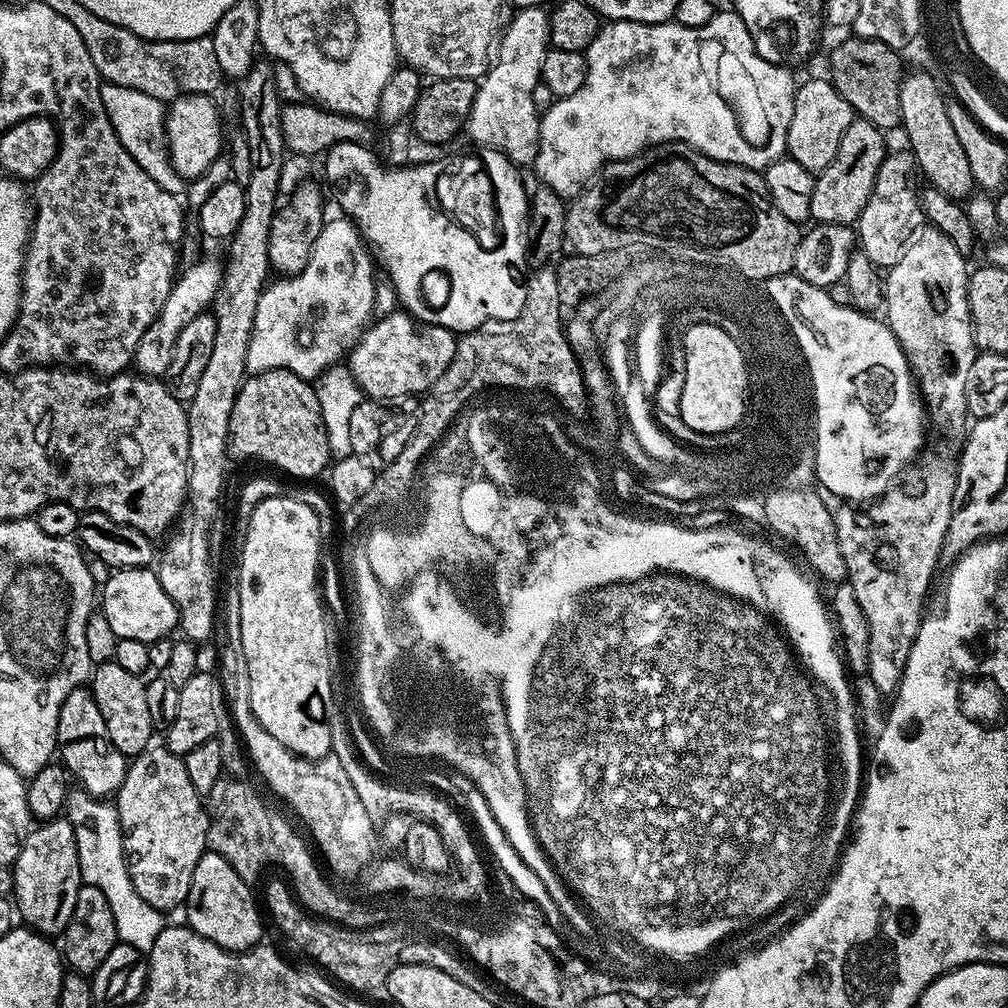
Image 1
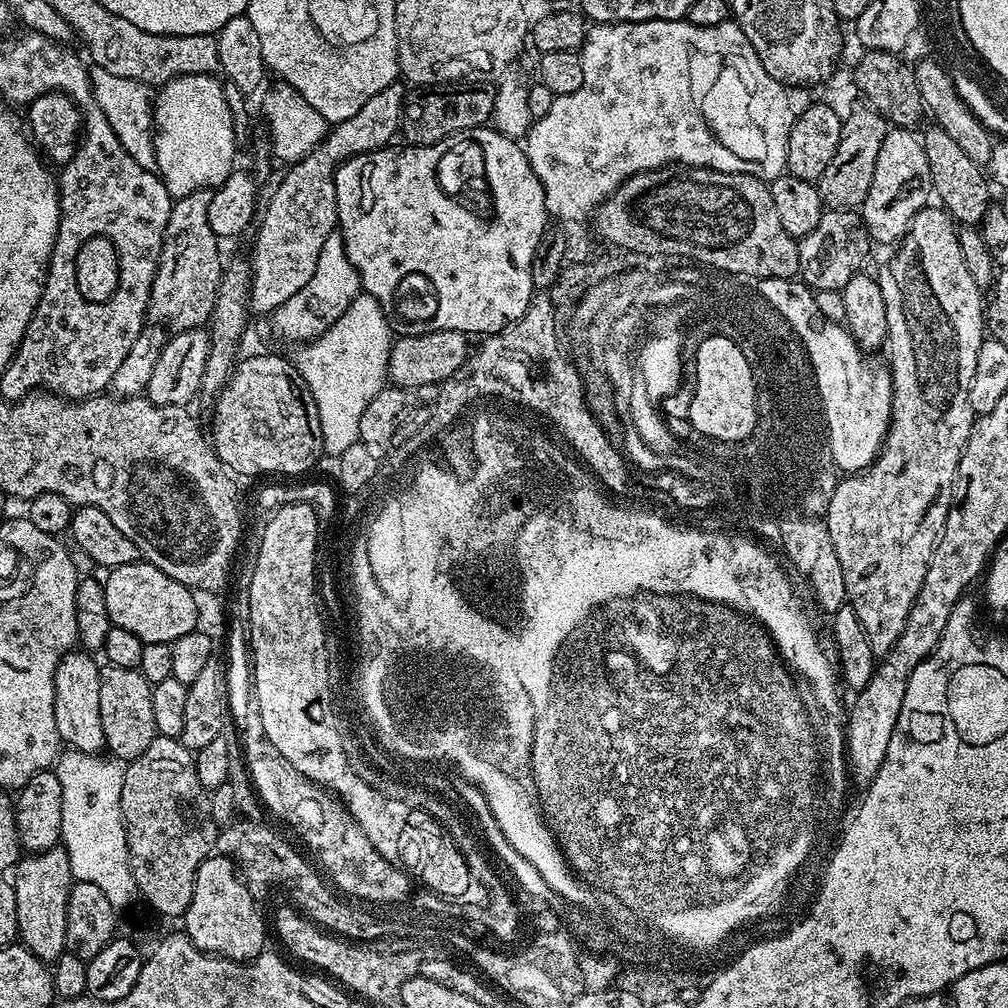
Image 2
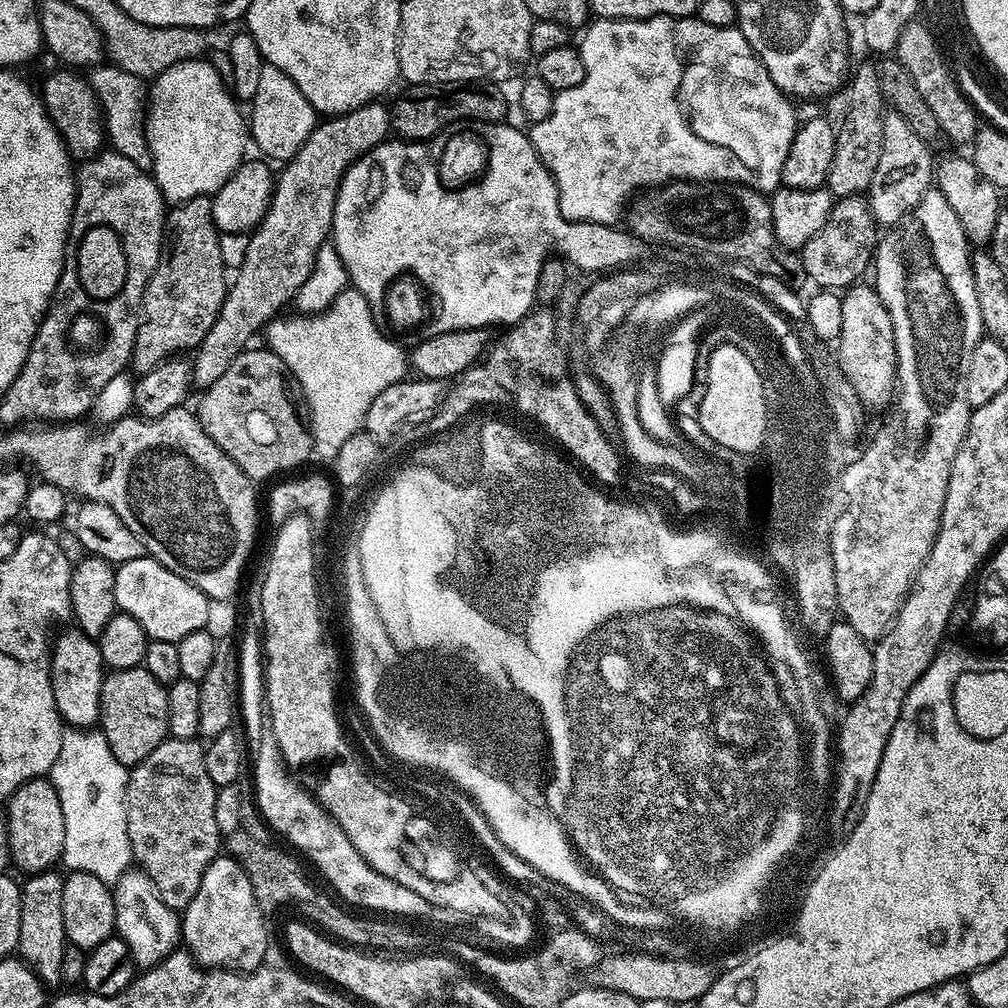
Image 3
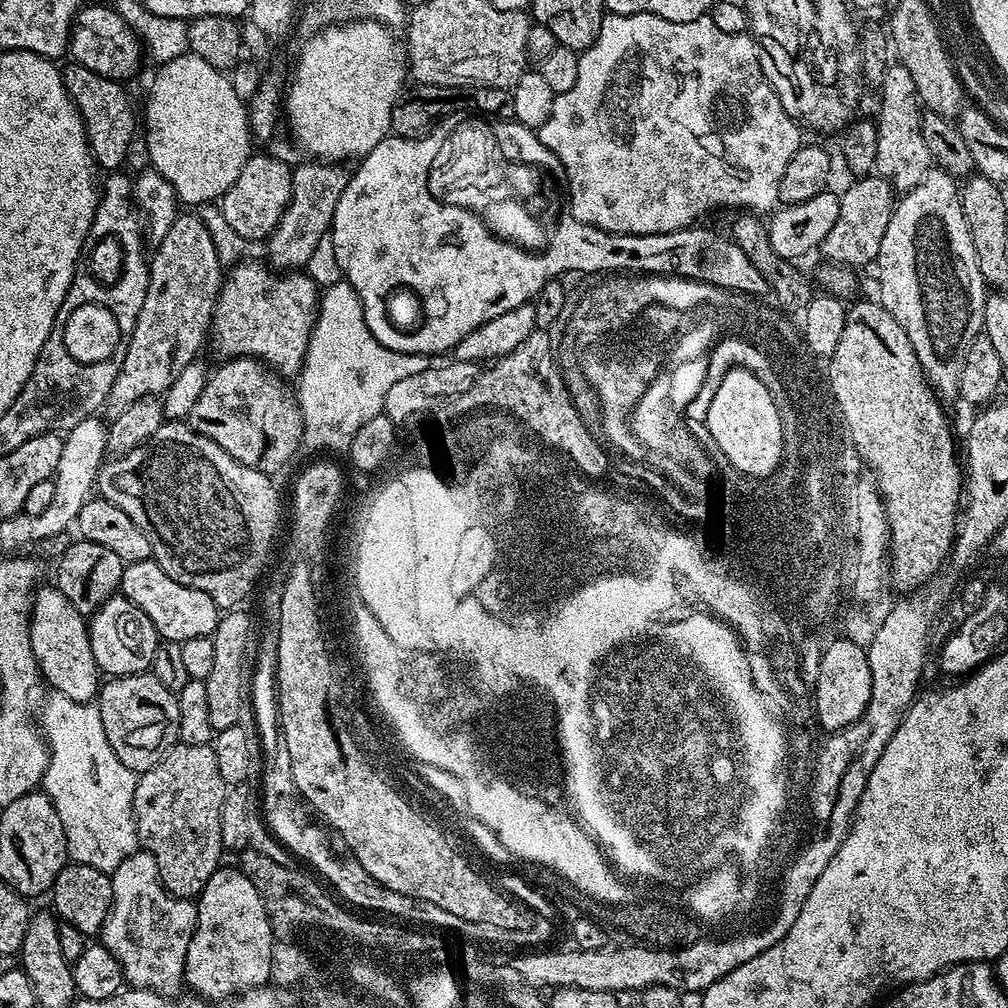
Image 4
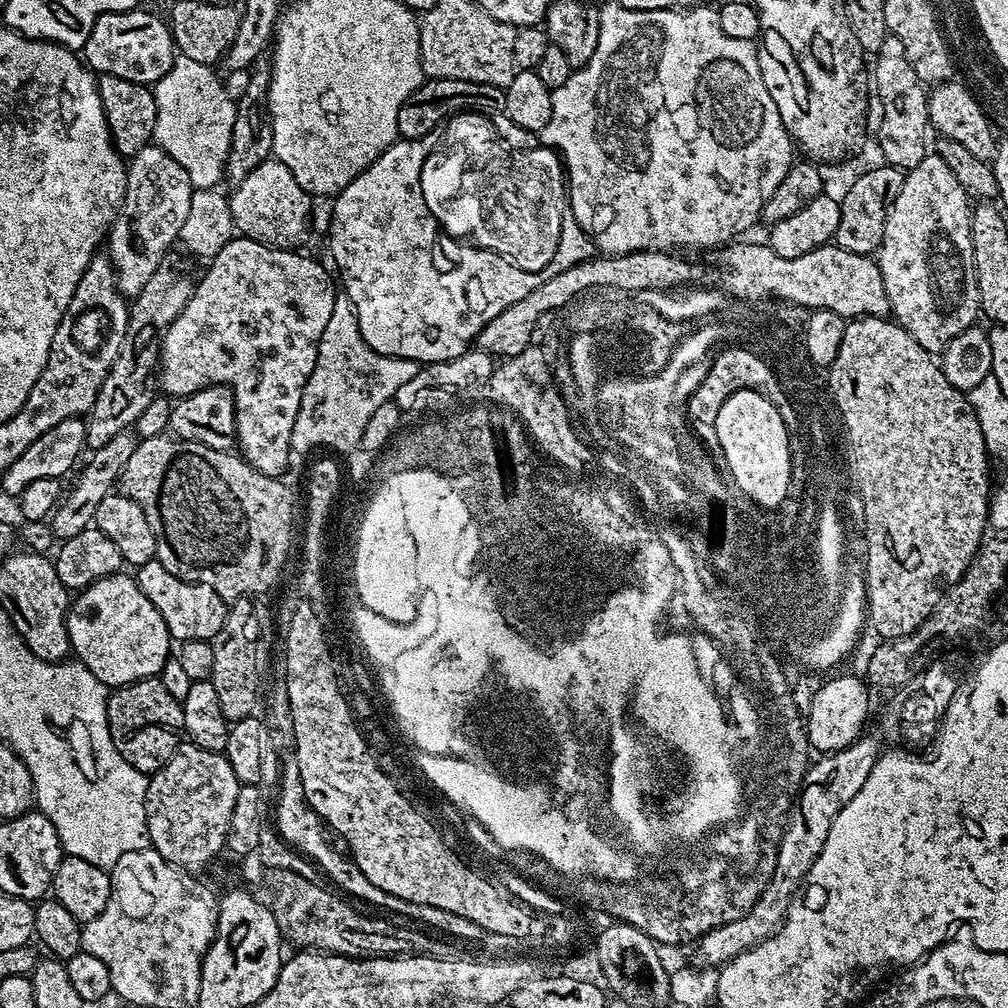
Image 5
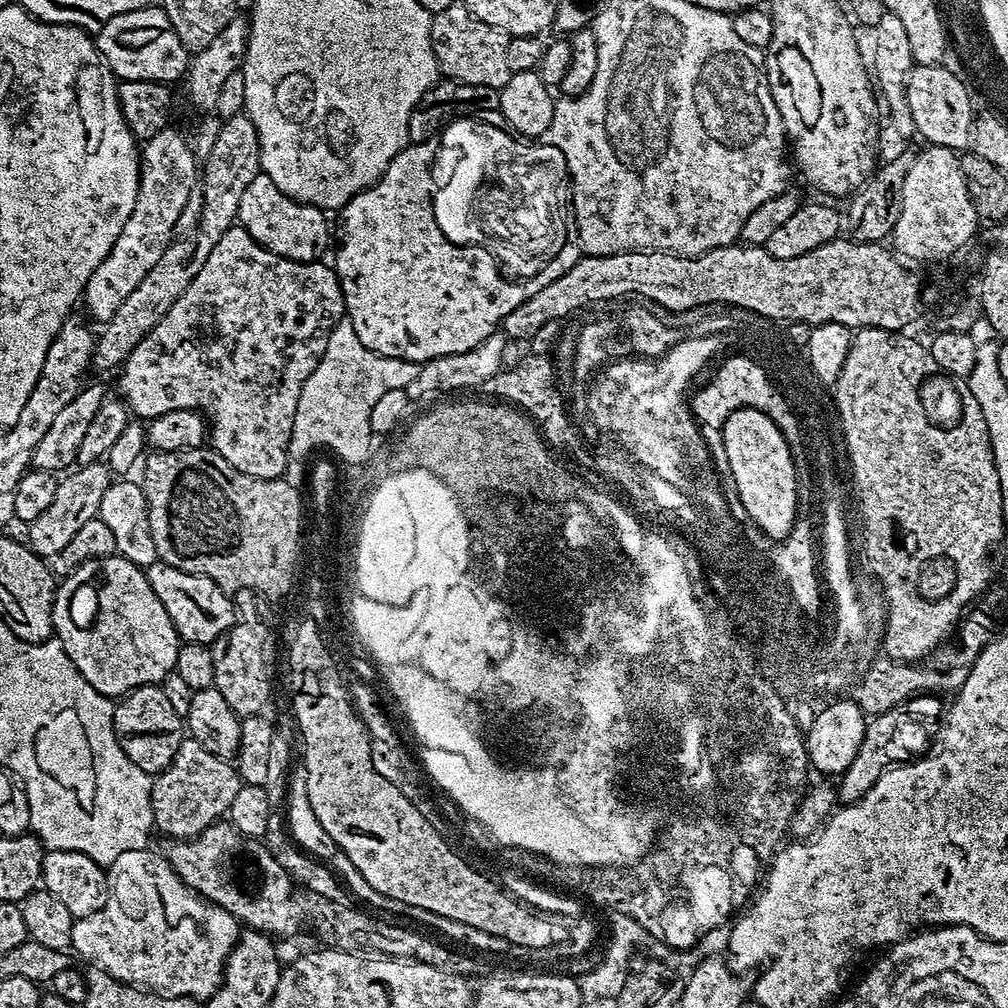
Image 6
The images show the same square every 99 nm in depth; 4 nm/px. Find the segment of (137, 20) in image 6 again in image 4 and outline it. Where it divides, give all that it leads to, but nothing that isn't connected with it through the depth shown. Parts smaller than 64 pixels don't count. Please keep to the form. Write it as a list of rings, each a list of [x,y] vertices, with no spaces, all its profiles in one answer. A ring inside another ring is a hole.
[[[89,3],[80,9],[72,21],[72,31],[68,37],[70,56],[73,61],[94,74],[102,74],[111,80],[128,82],[128,79],[140,68],[142,45],[134,30],[116,12],[115,7],[103,8],[100,4]]]

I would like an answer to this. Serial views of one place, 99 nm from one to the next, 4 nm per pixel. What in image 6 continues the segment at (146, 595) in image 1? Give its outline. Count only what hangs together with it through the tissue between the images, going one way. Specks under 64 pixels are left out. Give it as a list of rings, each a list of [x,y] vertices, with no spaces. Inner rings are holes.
[[[157,562],[146,570],[152,588],[170,614],[176,633],[186,644],[215,645],[215,640],[232,631],[233,624],[238,619],[238,608],[233,597],[210,578],[199,576],[193,572],[183,572],[174,566]],[[221,635],[221,636],[220,636]],[[220,636],[220,637],[219,637]]]

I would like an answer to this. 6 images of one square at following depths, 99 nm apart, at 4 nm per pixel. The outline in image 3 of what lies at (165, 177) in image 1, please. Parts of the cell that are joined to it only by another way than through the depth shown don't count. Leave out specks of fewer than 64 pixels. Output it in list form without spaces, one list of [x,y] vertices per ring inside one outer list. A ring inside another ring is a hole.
[[[102,64],[91,71],[88,81],[100,100],[105,117],[106,136],[111,149],[122,154],[124,158],[129,158],[139,169],[149,171],[152,167],[152,156],[145,131],[148,101],[148,86],[145,79],[116,65]]]

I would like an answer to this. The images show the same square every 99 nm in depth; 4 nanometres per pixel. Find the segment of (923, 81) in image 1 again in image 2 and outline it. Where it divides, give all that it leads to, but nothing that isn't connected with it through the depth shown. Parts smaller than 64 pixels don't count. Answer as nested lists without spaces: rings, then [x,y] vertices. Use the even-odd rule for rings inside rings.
[[[935,126],[926,128],[923,129],[922,139],[926,158],[930,162],[930,178],[935,199],[957,225],[979,225],[990,203],[990,197],[988,197],[990,180],[985,169],[981,165],[970,162],[970,157],[950,139],[950,134],[946,134],[946,130]]]

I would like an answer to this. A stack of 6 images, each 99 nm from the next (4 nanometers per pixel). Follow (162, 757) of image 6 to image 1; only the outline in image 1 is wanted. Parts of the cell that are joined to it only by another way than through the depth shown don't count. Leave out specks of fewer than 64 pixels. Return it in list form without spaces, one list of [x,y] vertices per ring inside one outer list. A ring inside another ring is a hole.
[[[114,662],[95,665],[90,677],[90,691],[102,714],[102,722],[106,724],[106,734],[125,758],[139,756],[153,743],[154,725],[150,722],[150,712],[146,707],[144,685],[141,677],[130,674],[130,670],[122,670],[122,666]]]

